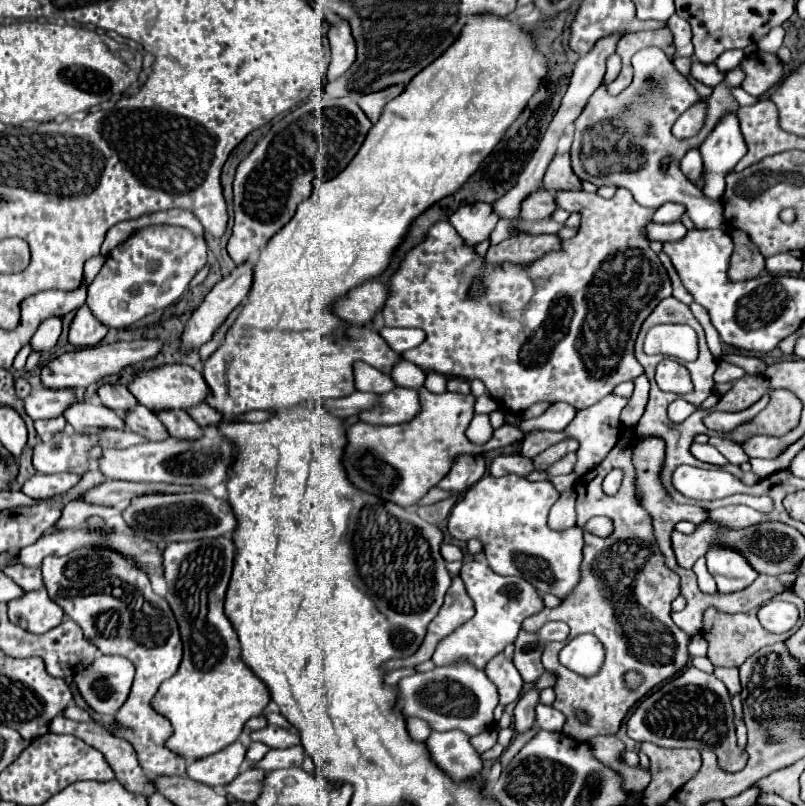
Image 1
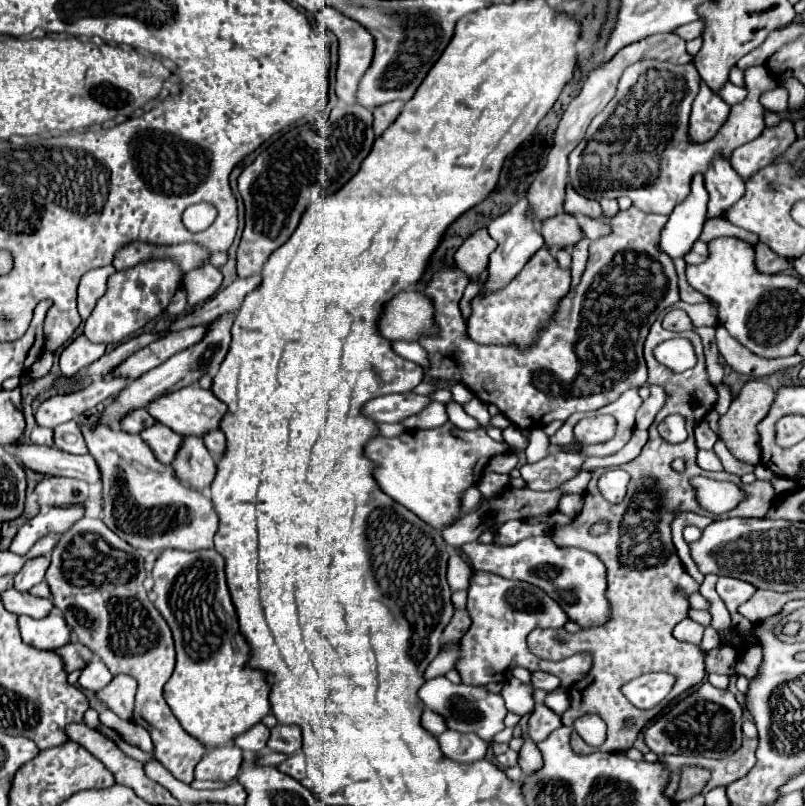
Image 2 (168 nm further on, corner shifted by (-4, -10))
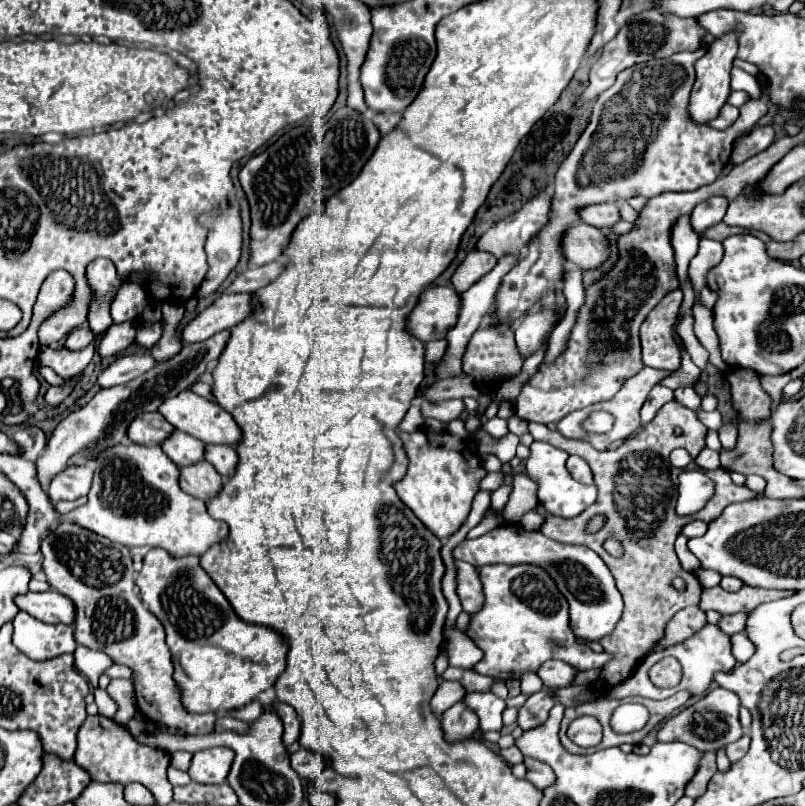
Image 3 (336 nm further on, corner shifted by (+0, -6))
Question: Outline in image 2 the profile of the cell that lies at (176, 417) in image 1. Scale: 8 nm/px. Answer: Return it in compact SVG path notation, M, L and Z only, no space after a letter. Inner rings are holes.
M196 437L184 439L184 447L178 451L172 467L182 481L186 481L198 491L210 487L216 475L216 463L210 451L204 447L204 441Z

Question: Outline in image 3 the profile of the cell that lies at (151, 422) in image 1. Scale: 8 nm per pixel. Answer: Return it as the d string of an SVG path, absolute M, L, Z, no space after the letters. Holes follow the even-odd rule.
M172 431L172 435L168 439L164 439L164 445L160 445L162 451L178 465L192 465L196 461L204 459L204 443L200 443L198 439L192 439L190 435L182 433L182 431Z

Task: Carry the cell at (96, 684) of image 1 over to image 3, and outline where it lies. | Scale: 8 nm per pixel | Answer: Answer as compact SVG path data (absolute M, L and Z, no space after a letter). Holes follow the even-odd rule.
M112 679L106 691L118 705L114 721L118 725L126 725L130 721L130 717L134 717L134 713L136 713L136 699L134 699L132 681L128 681L128 679Z

